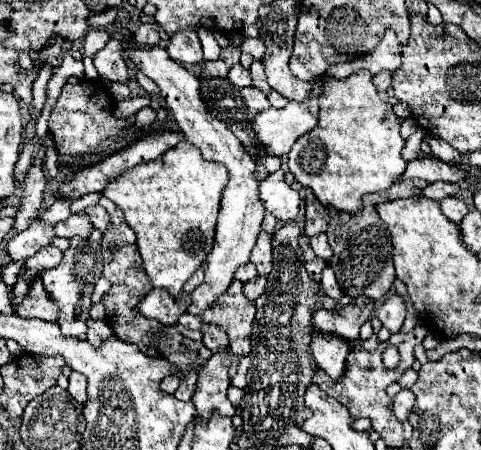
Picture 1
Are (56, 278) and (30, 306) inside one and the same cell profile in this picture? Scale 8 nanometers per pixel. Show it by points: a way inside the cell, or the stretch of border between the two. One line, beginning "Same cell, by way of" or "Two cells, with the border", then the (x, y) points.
Two cells, with the border (40, 275), (41, 281), (43, 282), (44, 290), (46, 290), (47, 295), (58, 305), (59, 316), (57, 317), (56, 321)

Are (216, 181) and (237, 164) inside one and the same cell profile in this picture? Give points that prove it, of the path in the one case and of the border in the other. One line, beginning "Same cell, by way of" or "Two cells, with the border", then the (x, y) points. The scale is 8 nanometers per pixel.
Two cells, with the border (185, 139), (188, 139), (195, 147), (198, 147), (206, 160), (221, 164), (230, 173), (229, 184), (226, 186), (222, 196), (215, 236)

